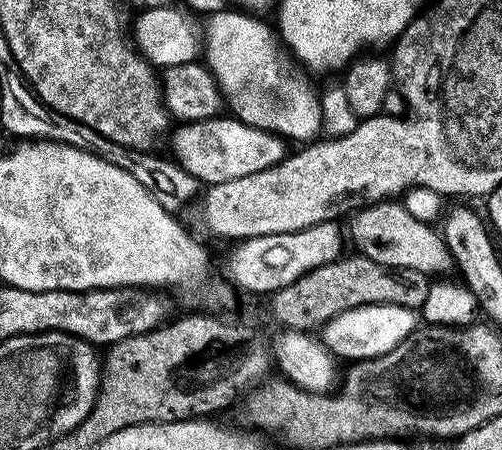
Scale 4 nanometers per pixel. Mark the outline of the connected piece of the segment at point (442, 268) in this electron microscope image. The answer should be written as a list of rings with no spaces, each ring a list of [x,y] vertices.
[[[397,200],[376,202],[373,206],[362,206],[352,215],[347,234],[353,237],[364,257],[384,266],[396,266],[403,270],[418,270],[426,276],[445,276],[454,269],[453,257],[445,239],[430,223],[411,216],[405,205]]]

